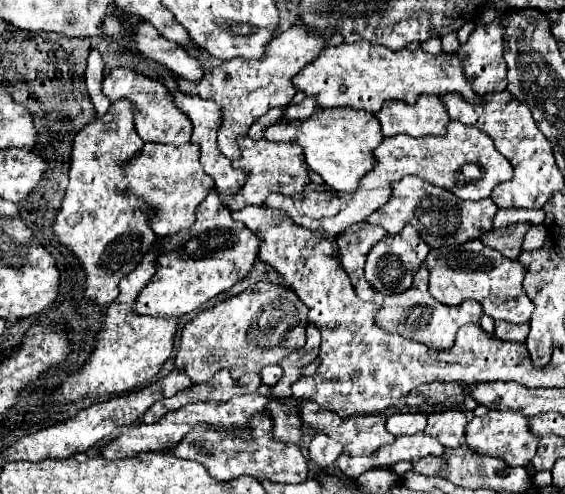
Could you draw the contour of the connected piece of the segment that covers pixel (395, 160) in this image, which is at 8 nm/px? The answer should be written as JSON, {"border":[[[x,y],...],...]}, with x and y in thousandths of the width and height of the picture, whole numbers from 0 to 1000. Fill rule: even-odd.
{"border":[[[798,243],[791,251],[788,275],[731,279],[720,271],[703,271],[692,279],[678,279],[678,287],[660,304],[660,320],[664,320],[664,336],[639,360],[632,385],[600,393],[607,405],[607,421],[596,437],[568,441],[568,445],[554,445],[543,437],[519,437],[515,445],[536,462],[547,462],[554,470],[579,470],[582,482],[593,482],[621,453],[646,449],[653,433],[674,421],[688,405],[688,372],[696,364],[710,364],[717,356],[738,356],[777,381],[802,389],[812,405],[851,405],[851,401],[862,401],[880,372],[908,360],[908,336],[901,332],[901,324],[890,320],[887,308],[876,304],[873,283],[858,267],[851,267],[844,255],[827,255],[809,243]],[[823,332],[848,336],[851,344],[848,364],[819,364],[816,340]]]}

